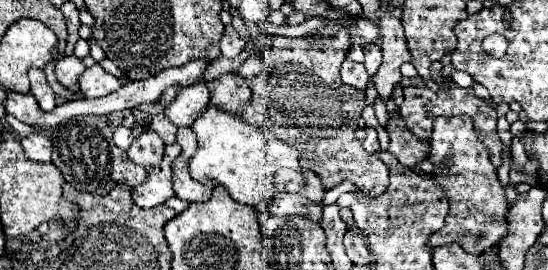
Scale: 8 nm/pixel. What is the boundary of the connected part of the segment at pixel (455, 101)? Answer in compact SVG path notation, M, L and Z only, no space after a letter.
M448 83L442 91L434 93L428 87L406 87L404 89L404 103L400 105L400 113L406 121L406 127L418 137L418 139L430 139L432 123L438 116L452 117L457 115L470 115L474 119L474 127L478 133L478 139L488 147L490 159L494 167L498 169L502 165L502 141L496 131L496 109L492 109L484 99L476 97L472 89L462 89L456 83Z

